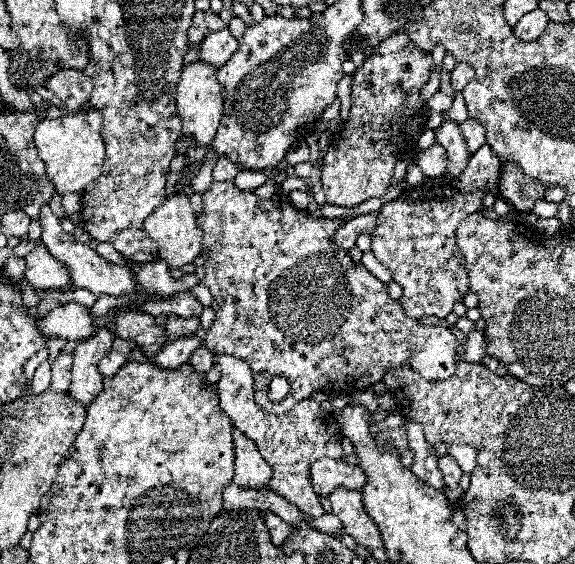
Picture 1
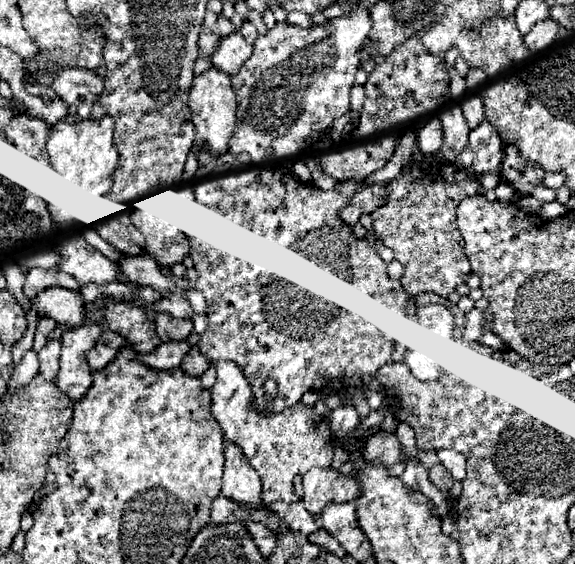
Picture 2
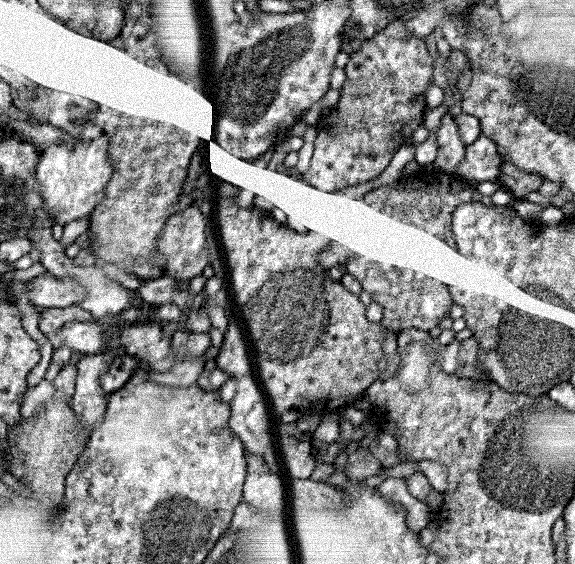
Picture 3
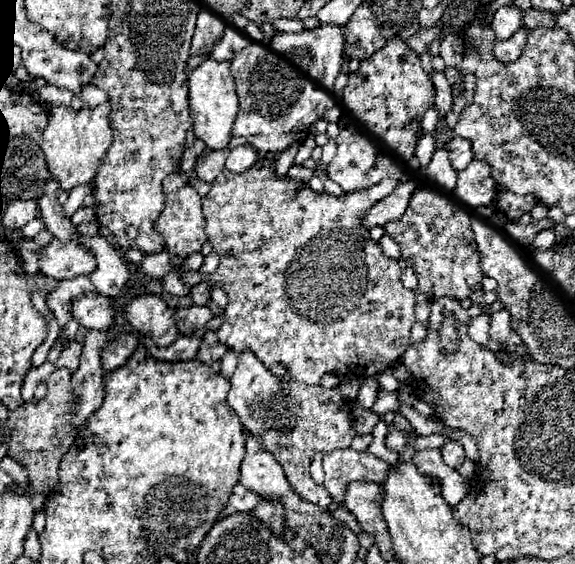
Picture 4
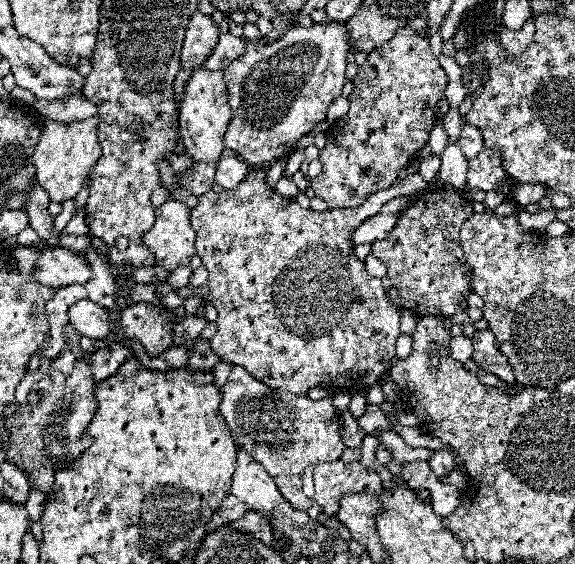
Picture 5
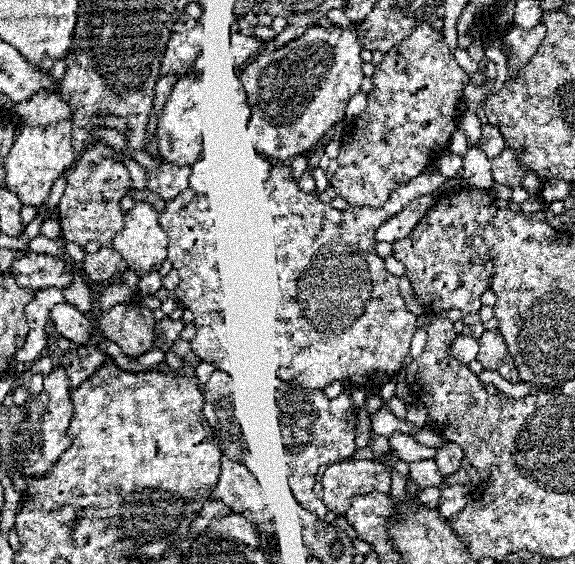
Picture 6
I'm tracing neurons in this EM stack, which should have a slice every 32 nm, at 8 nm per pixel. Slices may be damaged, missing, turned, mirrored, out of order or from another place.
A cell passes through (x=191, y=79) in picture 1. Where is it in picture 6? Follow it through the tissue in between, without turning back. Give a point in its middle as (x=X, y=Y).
(x=188, y=114)

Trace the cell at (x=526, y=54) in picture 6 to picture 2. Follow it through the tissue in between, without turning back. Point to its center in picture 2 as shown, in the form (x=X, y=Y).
(x=542, y=36)

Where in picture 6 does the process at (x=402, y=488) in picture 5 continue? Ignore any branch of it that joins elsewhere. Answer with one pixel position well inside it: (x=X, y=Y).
(x=438, y=563)

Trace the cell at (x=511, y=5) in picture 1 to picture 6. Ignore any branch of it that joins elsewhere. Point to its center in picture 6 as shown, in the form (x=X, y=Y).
(x=528, y=14)

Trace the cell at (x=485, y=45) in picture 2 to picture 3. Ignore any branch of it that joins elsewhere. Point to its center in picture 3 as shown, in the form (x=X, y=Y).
(x=542, y=108)

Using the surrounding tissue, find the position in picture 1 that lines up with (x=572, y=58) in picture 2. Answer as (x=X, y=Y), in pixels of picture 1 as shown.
(x=573, y=88)

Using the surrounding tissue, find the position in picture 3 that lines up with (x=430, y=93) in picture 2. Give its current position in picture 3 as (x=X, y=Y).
(x=412, y=75)

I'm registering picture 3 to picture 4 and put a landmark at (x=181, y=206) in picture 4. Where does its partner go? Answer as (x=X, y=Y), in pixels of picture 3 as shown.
(x=183, y=228)

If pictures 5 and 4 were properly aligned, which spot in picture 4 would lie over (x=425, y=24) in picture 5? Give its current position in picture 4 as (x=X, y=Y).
(x=416, y=34)

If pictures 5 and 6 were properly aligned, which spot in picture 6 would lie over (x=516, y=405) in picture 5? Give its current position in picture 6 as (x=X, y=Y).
(x=520, y=405)

